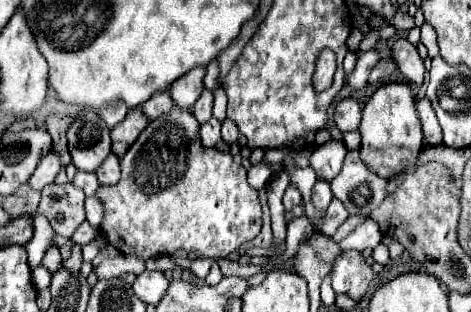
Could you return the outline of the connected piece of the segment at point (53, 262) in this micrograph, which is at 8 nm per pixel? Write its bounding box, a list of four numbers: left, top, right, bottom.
[45,244,63,274]

